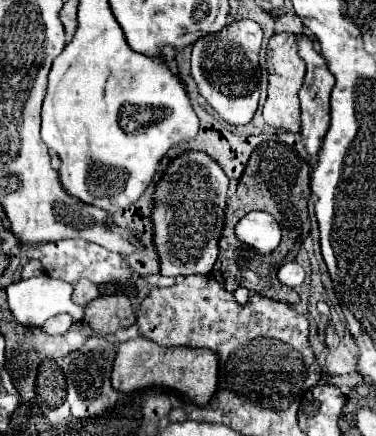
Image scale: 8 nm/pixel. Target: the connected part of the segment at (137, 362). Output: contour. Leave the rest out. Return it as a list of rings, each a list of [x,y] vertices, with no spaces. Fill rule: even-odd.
[[[143,336],[127,340],[117,348],[111,384],[117,392],[129,394],[135,390],[161,386],[185,394],[193,404],[205,406],[217,390],[217,354],[211,350],[193,348],[163,348]]]

